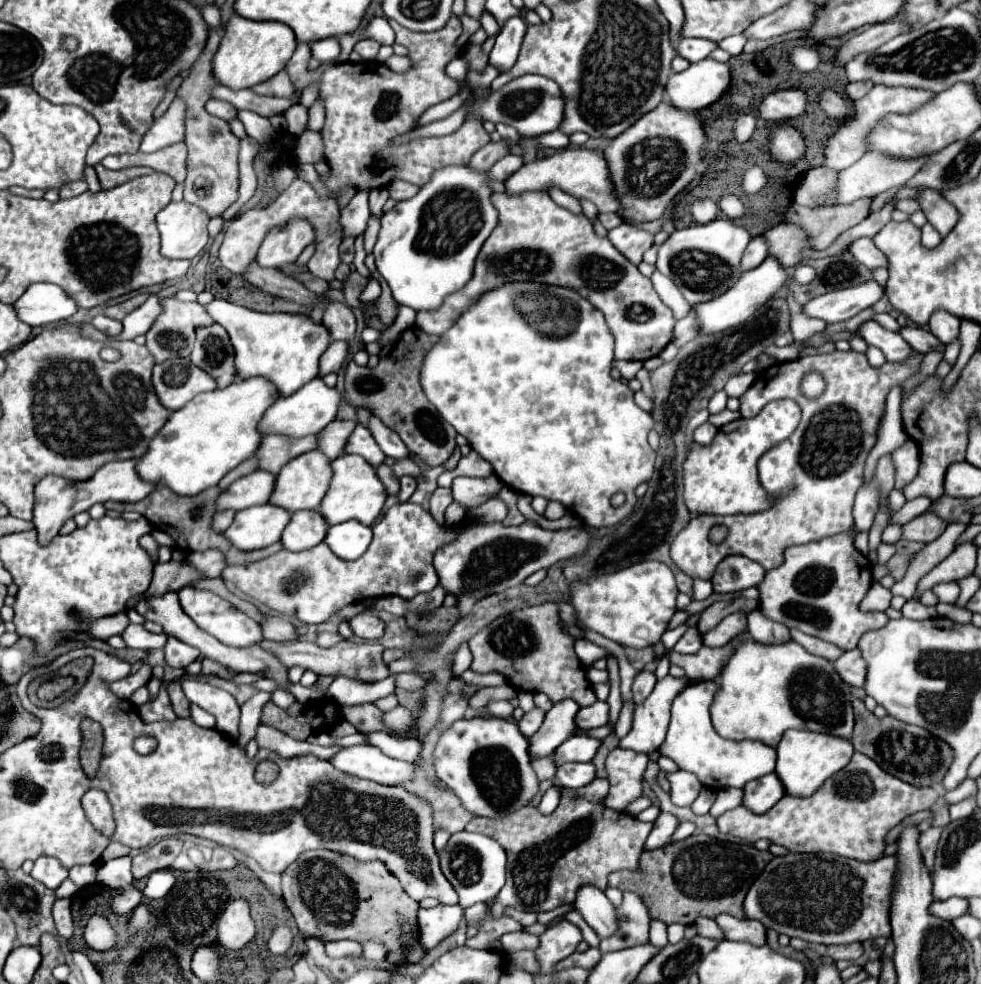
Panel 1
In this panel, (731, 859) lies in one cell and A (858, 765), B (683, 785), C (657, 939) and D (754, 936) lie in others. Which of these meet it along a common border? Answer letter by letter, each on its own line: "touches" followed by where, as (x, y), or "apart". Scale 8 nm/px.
A: touches (745, 841)
B: apart
C: touches (660, 920)
D: touches (738, 917)

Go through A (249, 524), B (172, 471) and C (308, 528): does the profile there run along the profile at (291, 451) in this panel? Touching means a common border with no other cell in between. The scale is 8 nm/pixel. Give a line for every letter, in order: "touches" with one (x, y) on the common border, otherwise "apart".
A: apart
B: touches (257, 446)
C: apart

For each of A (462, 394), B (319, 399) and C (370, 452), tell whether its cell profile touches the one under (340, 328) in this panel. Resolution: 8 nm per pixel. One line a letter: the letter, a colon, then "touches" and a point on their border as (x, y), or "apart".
A: apart
B: apart
C: apart

